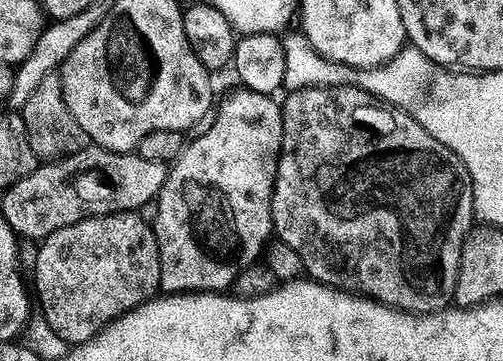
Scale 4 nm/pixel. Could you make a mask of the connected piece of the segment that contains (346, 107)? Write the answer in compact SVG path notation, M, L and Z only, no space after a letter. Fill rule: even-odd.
M322 85L307 86L303 90L292 90L286 95L287 99L282 99L281 109L283 112L283 143L281 144L281 152L279 153L279 163L277 164L277 176L275 177L275 187L273 188L273 196L271 197L271 224L274 233L277 235L278 241L289 244L289 248L293 248L293 252L297 252L297 256L301 256L301 264L303 265L306 277L308 279L320 282L326 286L333 286L337 290L349 290L353 294L362 294L364 298L374 298L377 302L383 302L387 306L395 306L398 310L410 310L413 314L432 314L438 310L448 309L452 305L455 285L459 279L459 261L461 260L461 248L463 241L473 229L473 188L471 187L471 177L465 168L462 160L456 156L452 150L445 144L441 144L441 140L433 140L433 136L429 136L429 132L425 132L425 128L421 128L421 124L417 124L417 120L413 116L409 116L398 106L390 105L378 98L374 94L365 92L361 88L351 85Z

